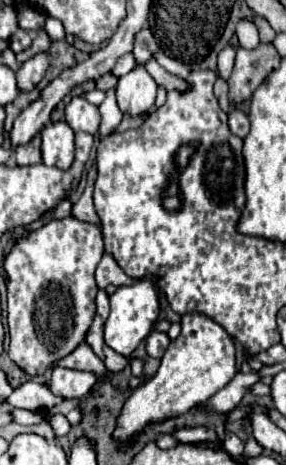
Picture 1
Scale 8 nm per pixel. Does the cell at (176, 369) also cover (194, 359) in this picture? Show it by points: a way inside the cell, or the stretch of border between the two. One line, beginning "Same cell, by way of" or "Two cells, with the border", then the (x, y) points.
Same cell, by way of (185, 367)

